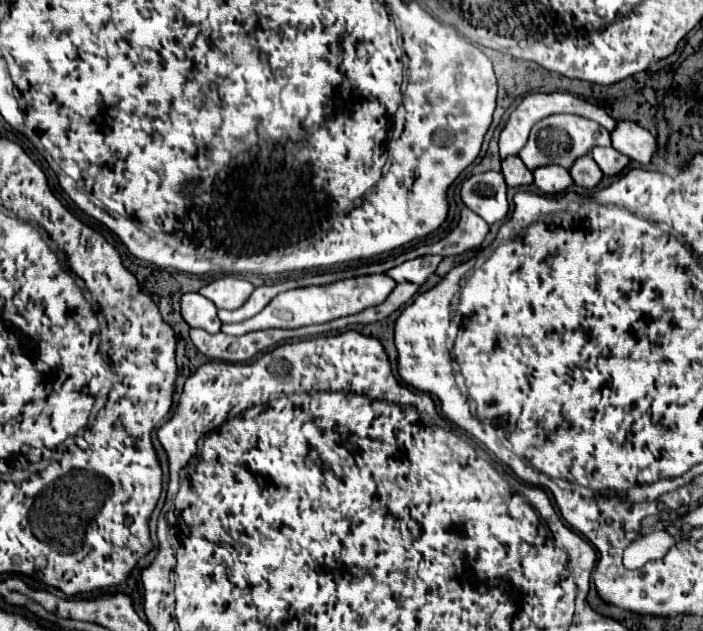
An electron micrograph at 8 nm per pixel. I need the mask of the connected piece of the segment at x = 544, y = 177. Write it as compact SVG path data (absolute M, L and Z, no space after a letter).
M540 166L534 170L534 184L546 194L556 194L572 184L572 176L562 166Z

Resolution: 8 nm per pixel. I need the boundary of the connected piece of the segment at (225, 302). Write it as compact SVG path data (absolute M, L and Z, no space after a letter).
M234 276L218 278L200 290L202 296L212 300L218 308L226 308L226 310L240 308L246 302L246 298L250 298L252 292L254 292L252 282Z

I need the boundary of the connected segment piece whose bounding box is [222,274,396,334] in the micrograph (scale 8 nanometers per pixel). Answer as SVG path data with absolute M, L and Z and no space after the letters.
M370 274L370 276L358 276L348 280L338 280L334 284L324 286L308 286L308 288L294 288L288 292L278 294L260 314L256 314L250 320L244 320L242 324L224 324L224 334L246 334L252 330L266 330L266 328L302 328L312 324L326 324L330 320L358 314L364 308L382 304L388 294L394 290L396 282L388 278L386 274Z

